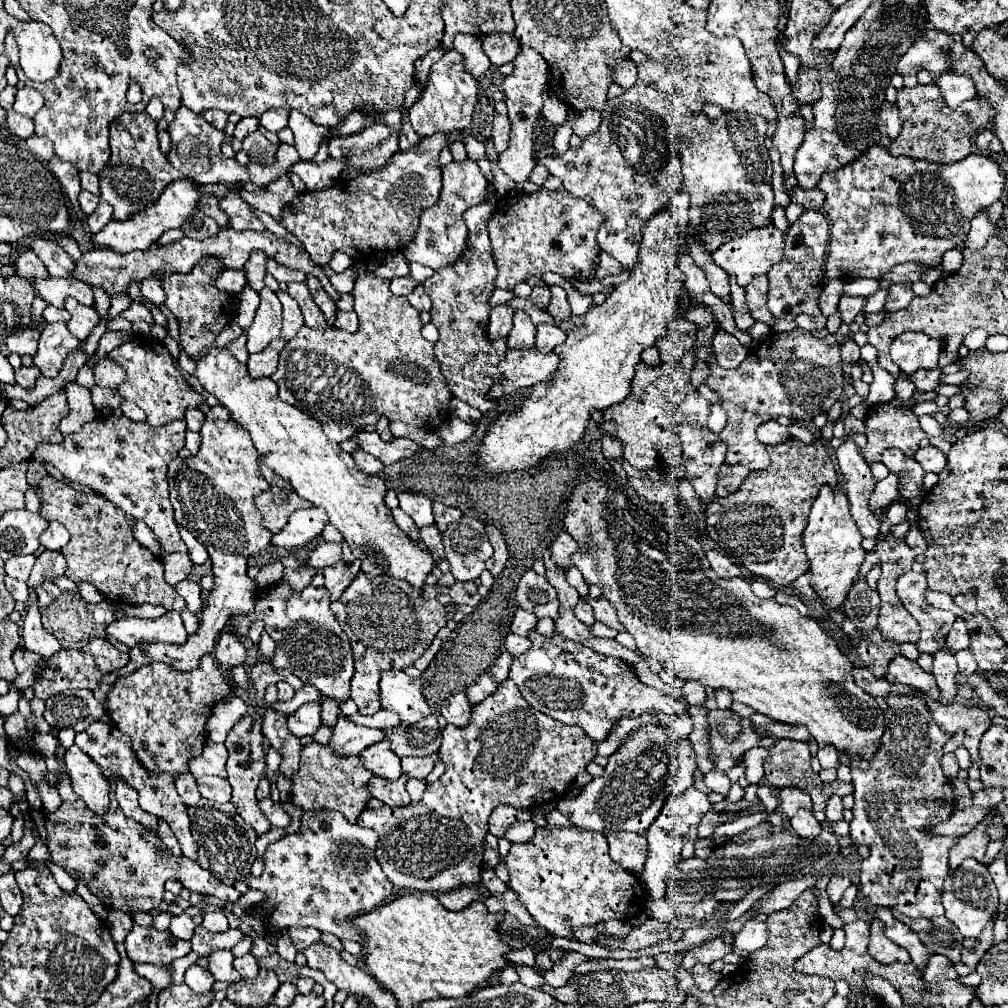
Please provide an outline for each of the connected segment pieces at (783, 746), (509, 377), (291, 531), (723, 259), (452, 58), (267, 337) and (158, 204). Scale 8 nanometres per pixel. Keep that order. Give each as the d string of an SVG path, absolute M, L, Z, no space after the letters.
M782 739L776 745L770 747L768 757L764 759L764 777L770 785L776 785L778 789L782 787L798 787L804 793L808 793L812 797L812 807L814 811L824 811L826 803L830 799L830 795L848 795L852 793L852 783L842 783L842 781L834 781L834 783L822 783L822 779L818 777L818 773L812 771L810 765L811 754L808 743L800 743L800 741L788 741Z
M536 347L528 351L506 351L506 357L498 363L502 373L502 381L496 381L488 393L488 399L498 401L508 397L520 389L532 387L536 383L546 383L552 379L556 371L556 355L554 353L540 353Z
M320 507L298 509L290 515L284 529L272 537L272 545L284 549L306 545L310 539L318 537L326 525L328 525L328 513L324 509Z
M772 223L764 225L764 227L756 227L756 229L748 231L746 235L720 245L712 253L712 257L714 257L716 265L720 265L728 275L736 275L740 287L746 287L754 277L766 275L770 271L770 267L784 257L784 233L778 231Z
M454 49L446 51L444 57L430 67L428 83L426 83L420 99L410 107L408 119L414 127L414 131L422 137L434 135L438 131L442 131L442 133L462 131L472 121L472 113L476 107L476 95L478 95L478 79L464 71L462 55L456 53Z
M264 287L258 295L260 295L260 307L256 309L254 323L246 331L248 353L264 351L268 343L278 337L278 331L282 325L282 305L274 295L274 291Z
M176 179L168 185L168 189L164 189L164 193L144 211L132 215L130 219L124 221L110 221L106 227L102 227L98 233L90 235L92 243L98 249L112 249L116 253L130 253L136 249L146 249L150 247L160 235L162 231L180 227L184 223L184 217L188 217L188 213L196 211L196 203L202 195L196 191L196 183L192 183L190 179Z

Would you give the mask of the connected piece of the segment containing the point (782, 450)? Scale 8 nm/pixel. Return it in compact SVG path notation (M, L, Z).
M792 437L782 445L768 445L766 451L772 463L764 473L750 473L736 493L706 507L706 529L716 549L732 563L746 567L770 585L784 587L810 569L800 537L820 485L838 485L838 475L820 437L814 437L810 445Z

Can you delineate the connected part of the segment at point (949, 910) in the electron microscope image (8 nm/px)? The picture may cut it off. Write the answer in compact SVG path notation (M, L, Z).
M966 859L958 869L950 871L944 879L942 905L946 909L946 917L960 929L964 937L978 937L998 909L998 893L992 885L992 877L986 865L976 859Z

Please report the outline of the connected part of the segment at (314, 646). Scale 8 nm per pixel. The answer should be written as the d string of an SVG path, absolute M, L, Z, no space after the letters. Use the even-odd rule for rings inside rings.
M280 579L272 587L262 587L256 593L256 605L252 615L234 615L232 627L238 637L246 637L252 621L260 619L266 633L276 643L276 669L288 669L296 673L304 683L312 683L324 697L330 697L338 705L350 697L350 679L354 675L352 647L348 635L338 625L330 611L328 589L308 585L302 591L294 591L288 581Z

